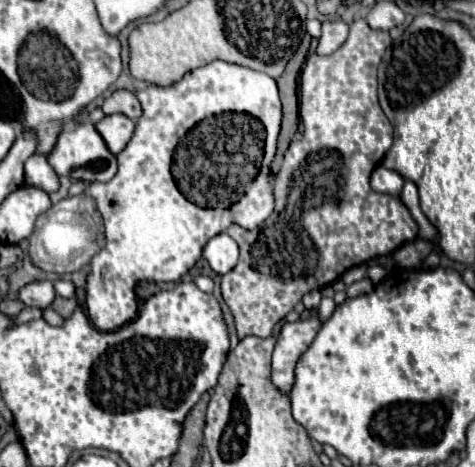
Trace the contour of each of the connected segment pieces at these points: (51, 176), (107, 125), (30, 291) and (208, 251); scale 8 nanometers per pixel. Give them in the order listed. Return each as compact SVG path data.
M35 153L25 161L25 183L47 193L53 193L59 187L55 171L49 167L47 159L41 153Z
M107 115L99 123L95 123L95 129L103 137L107 149L113 155L117 155L119 151L125 149L125 145L133 137L135 123L129 117L125 117L125 115Z
M31 281L19 289L19 299L29 307L45 309L55 297L51 281Z
M219 233L213 239L209 239L209 243L205 245L203 257L209 261L209 265L215 273L225 275L237 265L239 247L227 233Z

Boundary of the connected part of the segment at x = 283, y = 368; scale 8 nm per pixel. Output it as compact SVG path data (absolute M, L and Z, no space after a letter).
M311 309L311 315L307 319L283 325L275 343L271 369L271 379L277 389L291 391L291 385L295 381L295 363L299 361L299 355L307 349L307 345L315 339L319 327L321 319L317 309Z

